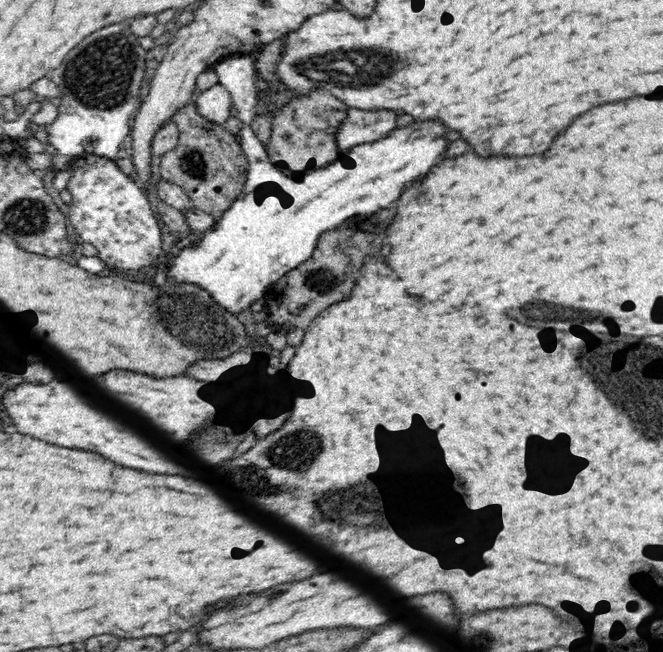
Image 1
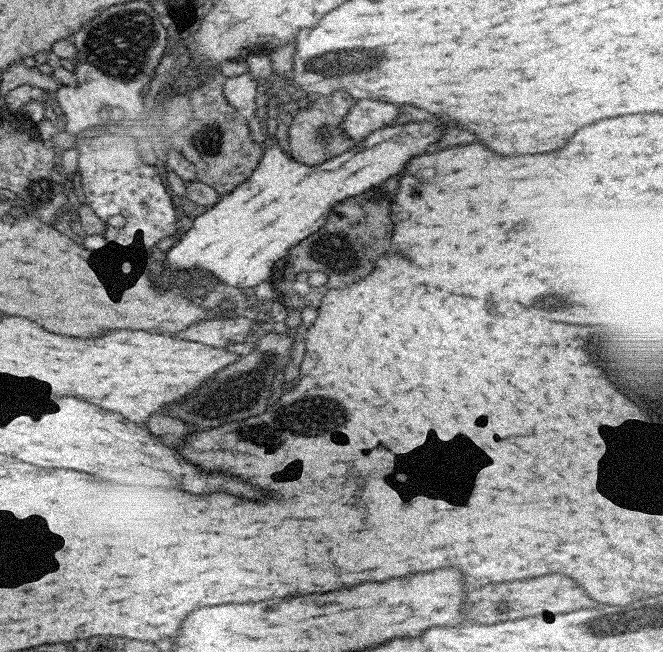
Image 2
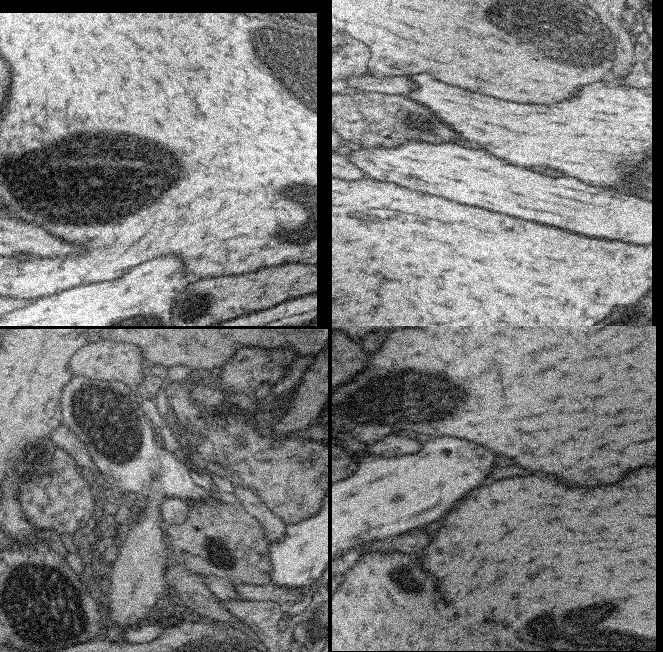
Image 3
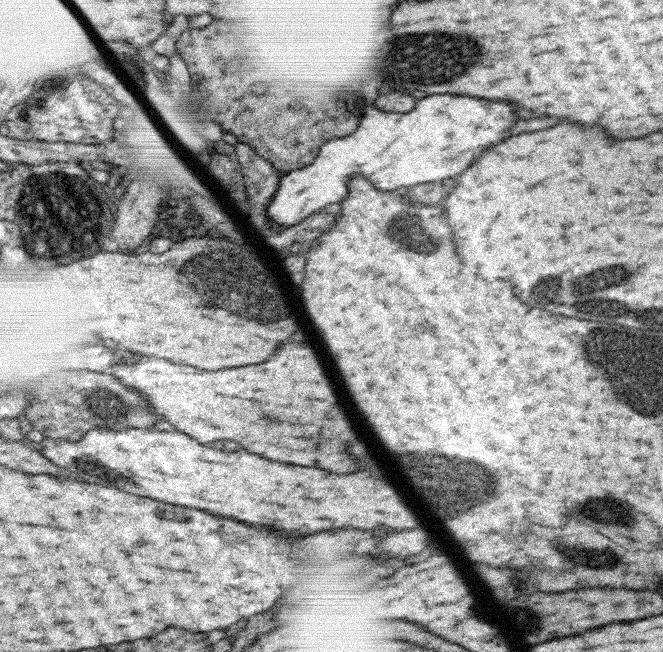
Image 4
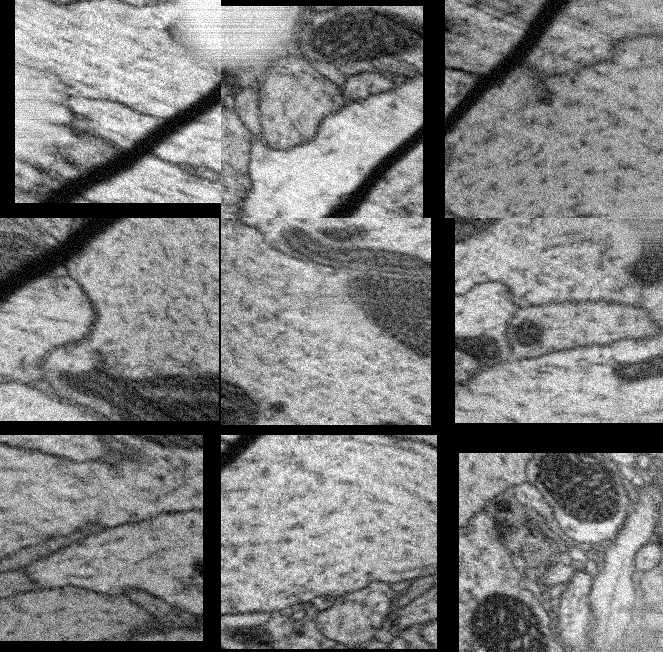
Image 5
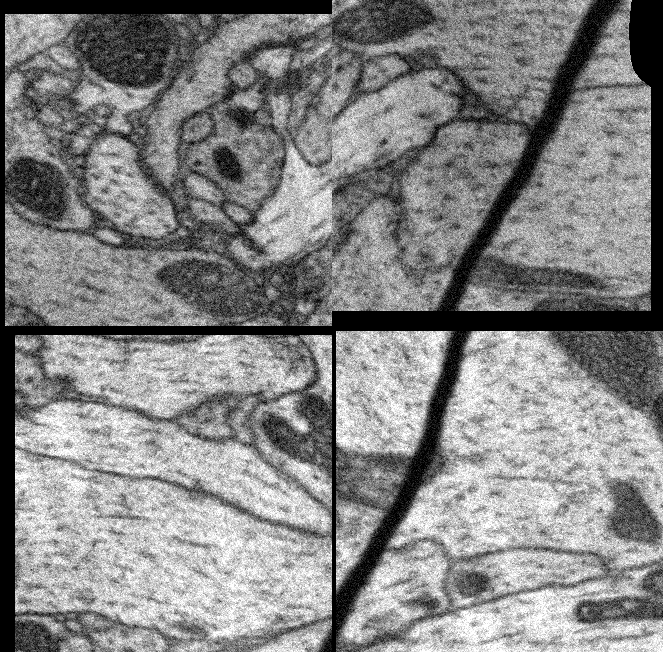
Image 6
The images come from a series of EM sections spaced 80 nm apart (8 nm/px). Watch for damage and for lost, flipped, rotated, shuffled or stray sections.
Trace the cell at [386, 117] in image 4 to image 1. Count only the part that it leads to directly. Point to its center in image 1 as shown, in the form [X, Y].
[276, 224]

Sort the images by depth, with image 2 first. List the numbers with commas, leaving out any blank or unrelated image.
2, 1, 6, 5, 3, 4

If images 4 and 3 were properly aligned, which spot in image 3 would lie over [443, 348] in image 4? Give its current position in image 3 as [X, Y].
[130, 23]

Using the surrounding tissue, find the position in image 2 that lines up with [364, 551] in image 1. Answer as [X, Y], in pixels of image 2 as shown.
[390, 521]

